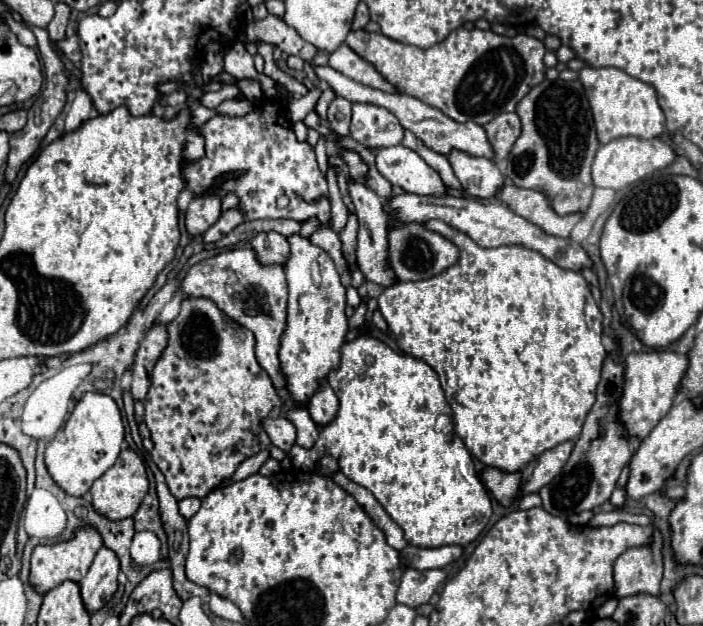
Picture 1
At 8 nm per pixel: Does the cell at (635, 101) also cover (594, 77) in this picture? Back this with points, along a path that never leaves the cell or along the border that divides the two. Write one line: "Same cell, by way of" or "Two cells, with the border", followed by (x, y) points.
Same cell, by way of (630, 106), (616, 110), (591, 85)

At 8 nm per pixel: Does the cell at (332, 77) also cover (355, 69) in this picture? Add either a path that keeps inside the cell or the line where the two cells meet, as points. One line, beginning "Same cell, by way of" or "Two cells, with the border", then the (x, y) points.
Two cells, with the border (328, 65), (337, 70), (337, 72), (347, 76), (347, 78), (355, 80), (355, 82), (360, 82), (385, 92), (398, 93)

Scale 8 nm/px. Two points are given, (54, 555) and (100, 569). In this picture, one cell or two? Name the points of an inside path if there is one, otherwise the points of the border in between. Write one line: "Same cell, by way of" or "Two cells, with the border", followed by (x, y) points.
Two cells, with the border (79, 583), (87, 575), (97, 552), (104, 547)

